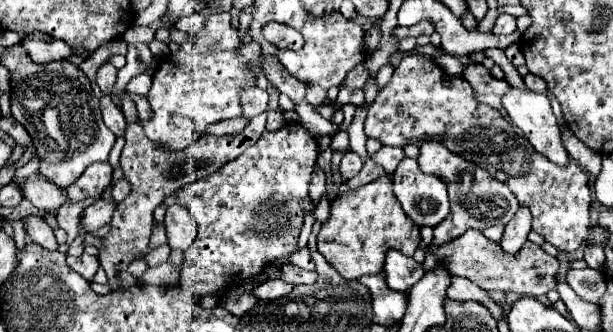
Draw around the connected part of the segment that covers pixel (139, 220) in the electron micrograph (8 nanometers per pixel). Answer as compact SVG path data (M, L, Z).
M266 113L254 117L246 129L238 135L224 135L224 137L214 137L214 135L204 135L198 139L188 151L170 151L168 147L150 141L140 123L132 123L126 127L126 145L122 149L120 157L120 167L124 177L128 179L132 191L130 197L126 197L122 203L116 205L116 211L112 215L112 231L104 239L106 247L100 249L100 265L104 267L108 275L110 287L116 289L128 289L136 283L136 279L126 271L128 265L136 259L136 255L146 255L148 253L148 239L152 235L152 211L168 197L174 195L180 187L184 187L190 181L196 181L200 177L208 177L216 173L224 163L240 157L250 145L254 145L260 135L264 133L266 125Z

